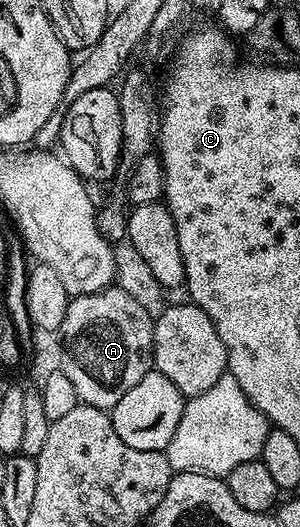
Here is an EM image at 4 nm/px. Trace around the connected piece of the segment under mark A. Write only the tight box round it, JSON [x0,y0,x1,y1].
[59,285,154,409]

